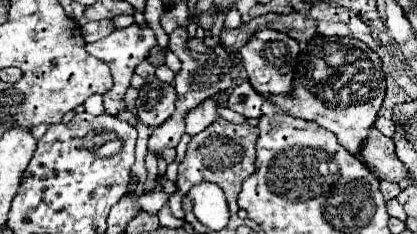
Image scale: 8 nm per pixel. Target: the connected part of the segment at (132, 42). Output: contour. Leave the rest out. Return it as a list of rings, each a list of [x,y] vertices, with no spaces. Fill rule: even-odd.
[[[133,24],[133,26],[129,26],[129,28],[115,30],[115,32],[111,32],[109,36],[105,36],[105,38],[101,38],[101,40],[97,40],[97,42],[85,44],[85,50],[87,50],[91,56],[103,60],[103,62],[111,68],[111,74],[113,74],[113,88],[103,96],[103,106],[105,106],[105,112],[107,112],[107,114],[117,114],[119,110],[125,108],[123,102],[121,102],[121,98],[123,98],[123,94],[125,94],[125,90],[127,90],[127,86],[129,86],[129,80],[131,80],[131,76],[133,76],[133,70],[135,70],[135,66],[137,66],[139,62],[143,62],[143,60],[149,56],[149,50],[151,50],[155,44],[157,44],[157,40],[155,40],[153,30],[151,30],[149,26],[137,26],[137,24]]]

